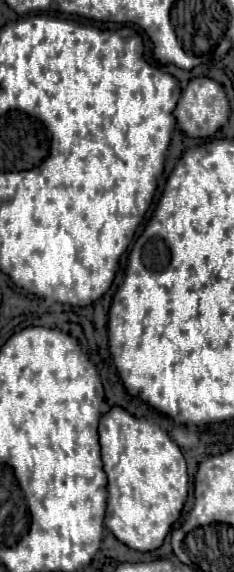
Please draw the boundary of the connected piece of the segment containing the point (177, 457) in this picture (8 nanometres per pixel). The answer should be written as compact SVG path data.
M112 406L98 424L100 456L108 474L106 526L126 546L148 552L158 548L178 520L188 494L188 472L180 448L156 424Z

